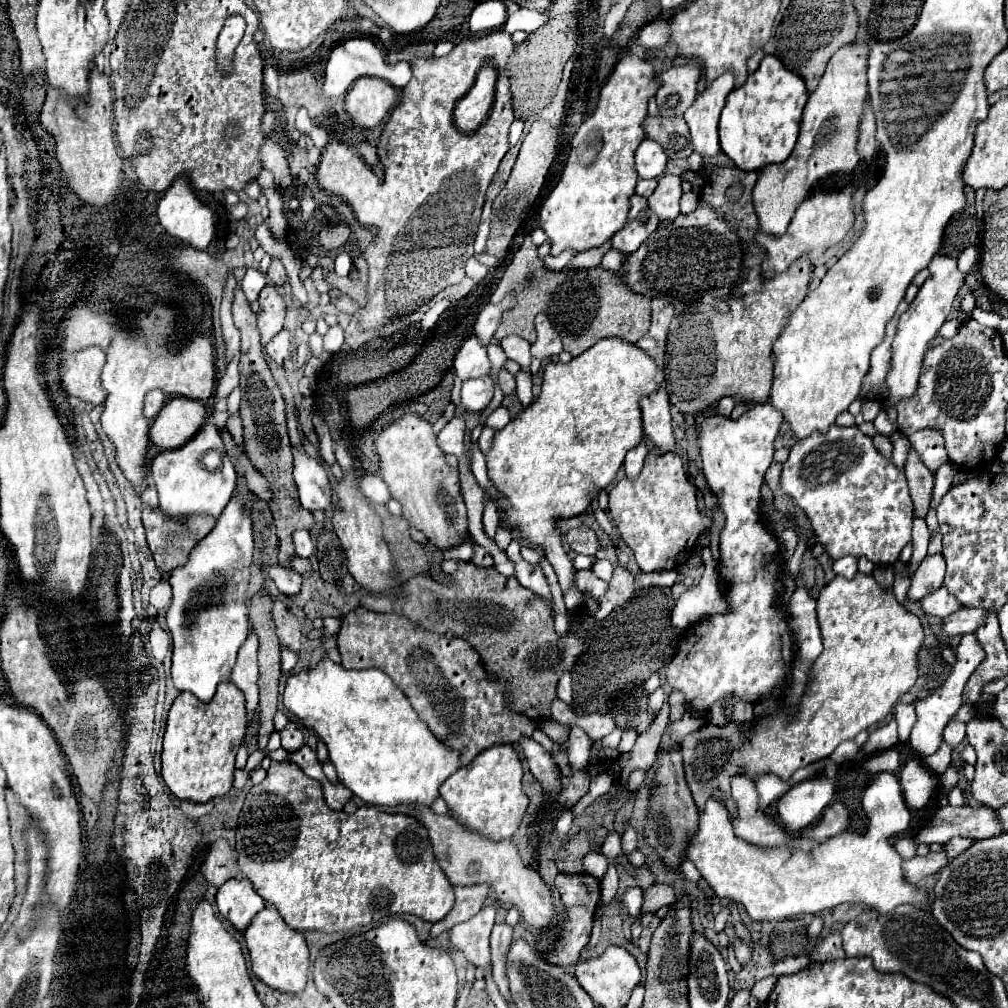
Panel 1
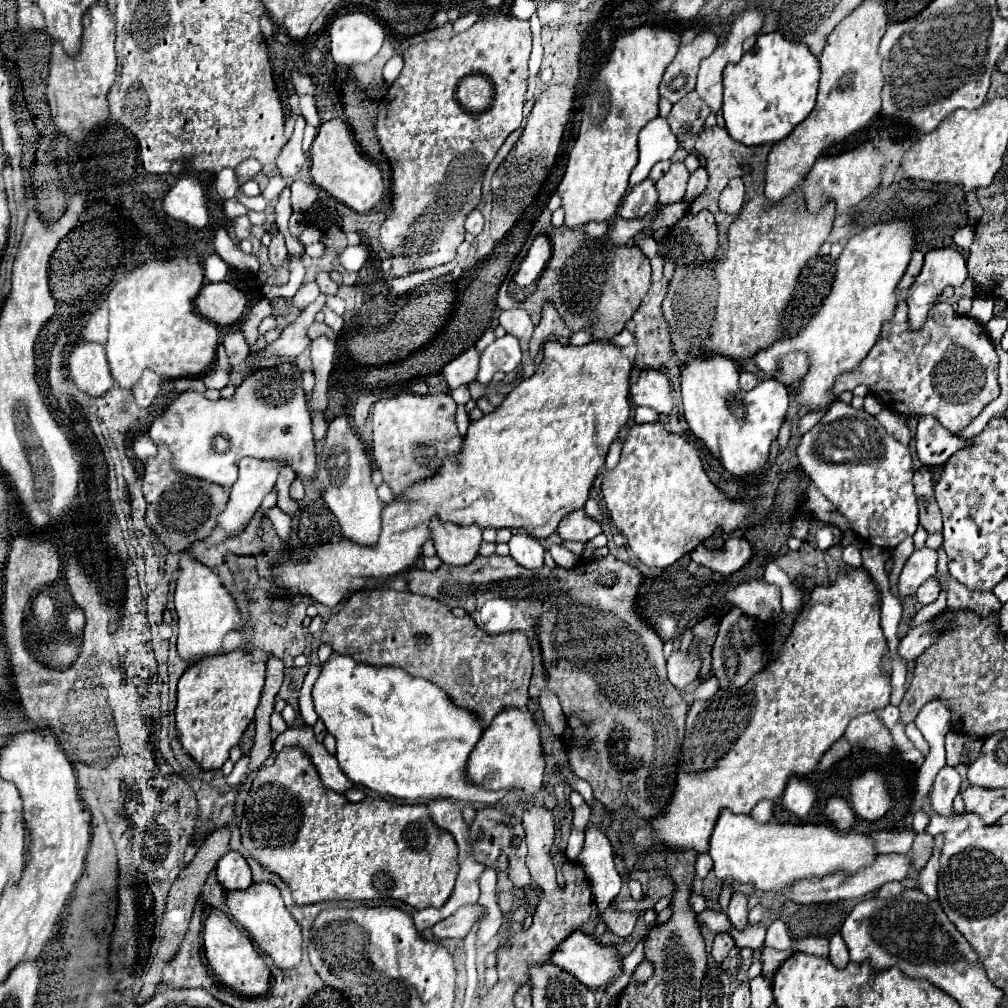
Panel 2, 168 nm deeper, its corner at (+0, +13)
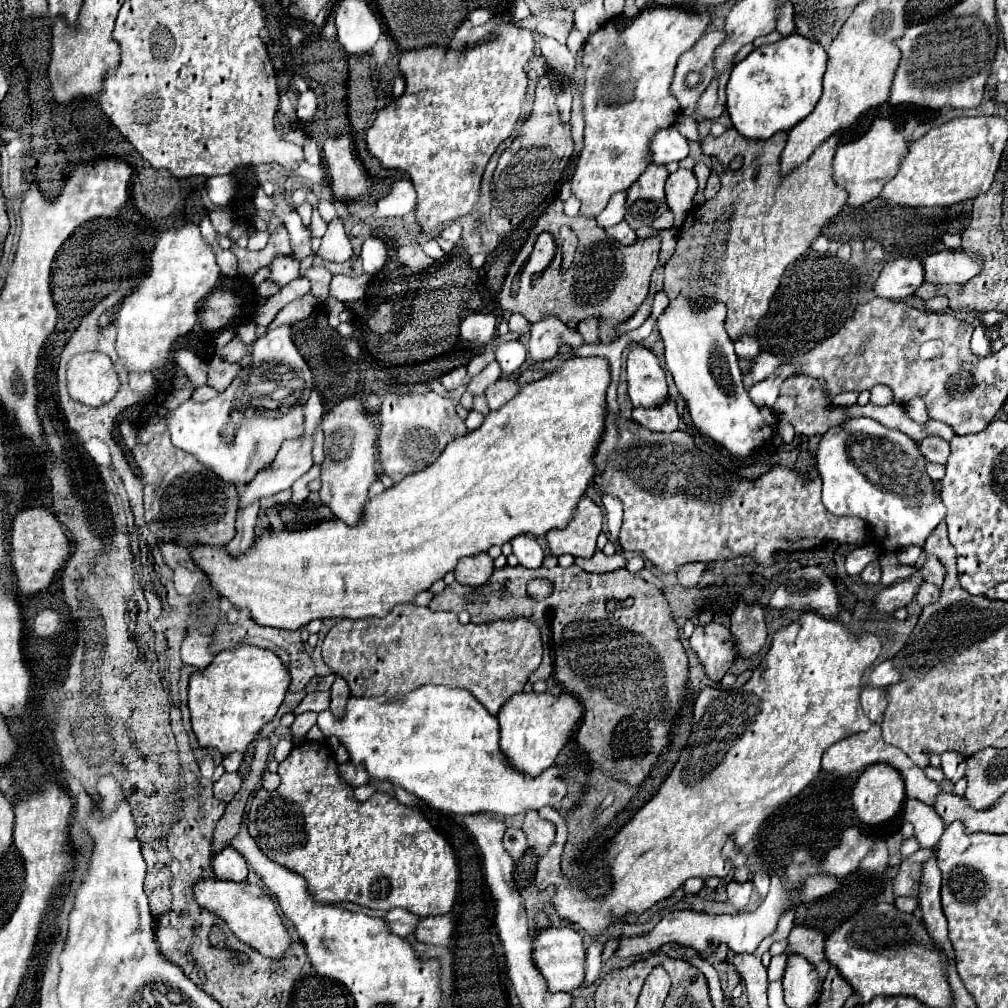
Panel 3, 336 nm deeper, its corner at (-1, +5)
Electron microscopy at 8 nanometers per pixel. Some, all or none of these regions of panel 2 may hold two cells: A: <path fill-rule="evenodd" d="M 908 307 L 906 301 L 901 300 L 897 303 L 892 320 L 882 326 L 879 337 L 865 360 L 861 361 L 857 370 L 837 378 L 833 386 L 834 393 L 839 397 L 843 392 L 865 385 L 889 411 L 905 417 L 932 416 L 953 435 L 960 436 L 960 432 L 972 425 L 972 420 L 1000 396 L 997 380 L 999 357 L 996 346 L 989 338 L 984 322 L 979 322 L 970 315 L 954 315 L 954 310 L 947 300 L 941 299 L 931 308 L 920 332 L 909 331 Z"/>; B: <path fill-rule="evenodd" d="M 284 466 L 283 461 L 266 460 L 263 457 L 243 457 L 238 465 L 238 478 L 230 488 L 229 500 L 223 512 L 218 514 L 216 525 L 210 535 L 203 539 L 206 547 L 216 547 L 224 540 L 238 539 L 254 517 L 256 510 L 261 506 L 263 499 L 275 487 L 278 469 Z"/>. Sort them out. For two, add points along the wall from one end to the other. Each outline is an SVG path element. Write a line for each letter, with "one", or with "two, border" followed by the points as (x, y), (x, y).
A: one
B: one

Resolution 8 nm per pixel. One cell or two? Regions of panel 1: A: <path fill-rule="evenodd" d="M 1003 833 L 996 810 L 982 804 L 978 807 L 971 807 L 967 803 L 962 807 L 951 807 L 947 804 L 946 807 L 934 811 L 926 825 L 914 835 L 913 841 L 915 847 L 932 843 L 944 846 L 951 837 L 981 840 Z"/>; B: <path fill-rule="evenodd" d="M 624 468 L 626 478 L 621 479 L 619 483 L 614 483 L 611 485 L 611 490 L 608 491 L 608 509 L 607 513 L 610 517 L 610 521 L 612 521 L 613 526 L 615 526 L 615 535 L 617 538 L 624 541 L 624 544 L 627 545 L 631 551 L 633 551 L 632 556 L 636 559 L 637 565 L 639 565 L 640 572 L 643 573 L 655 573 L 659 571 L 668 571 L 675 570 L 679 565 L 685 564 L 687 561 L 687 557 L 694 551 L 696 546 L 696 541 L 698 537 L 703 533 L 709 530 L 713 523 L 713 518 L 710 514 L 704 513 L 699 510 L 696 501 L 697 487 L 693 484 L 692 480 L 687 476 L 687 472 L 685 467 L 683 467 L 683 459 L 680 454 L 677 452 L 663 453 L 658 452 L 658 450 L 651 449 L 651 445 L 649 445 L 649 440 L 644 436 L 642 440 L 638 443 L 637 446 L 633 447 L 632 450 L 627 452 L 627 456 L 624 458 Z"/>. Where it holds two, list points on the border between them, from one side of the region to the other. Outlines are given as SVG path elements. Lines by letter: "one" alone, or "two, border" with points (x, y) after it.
A: one
B: two, border (650, 448), (637, 474), (626, 478)

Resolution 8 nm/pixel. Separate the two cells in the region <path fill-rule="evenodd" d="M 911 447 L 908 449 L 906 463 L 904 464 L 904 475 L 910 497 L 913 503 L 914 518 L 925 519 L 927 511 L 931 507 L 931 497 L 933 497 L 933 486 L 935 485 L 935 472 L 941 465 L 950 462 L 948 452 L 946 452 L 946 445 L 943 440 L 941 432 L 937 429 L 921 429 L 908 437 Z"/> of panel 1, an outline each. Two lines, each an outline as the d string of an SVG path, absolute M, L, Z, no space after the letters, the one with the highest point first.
M921 429L908 437L912 449L915 449L926 469L933 474L941 465L950 462L941 432L937 429Z
M910 447L906 458L904 475L913 503L913 515L924 520L931 507L935 475L925 468L915 449Z

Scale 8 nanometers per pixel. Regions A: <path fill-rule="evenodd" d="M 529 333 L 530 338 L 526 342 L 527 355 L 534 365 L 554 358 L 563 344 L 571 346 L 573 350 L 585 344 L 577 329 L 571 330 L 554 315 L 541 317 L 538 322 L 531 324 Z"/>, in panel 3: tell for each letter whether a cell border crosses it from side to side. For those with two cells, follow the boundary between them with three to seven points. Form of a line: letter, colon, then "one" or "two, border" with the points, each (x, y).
A: one

